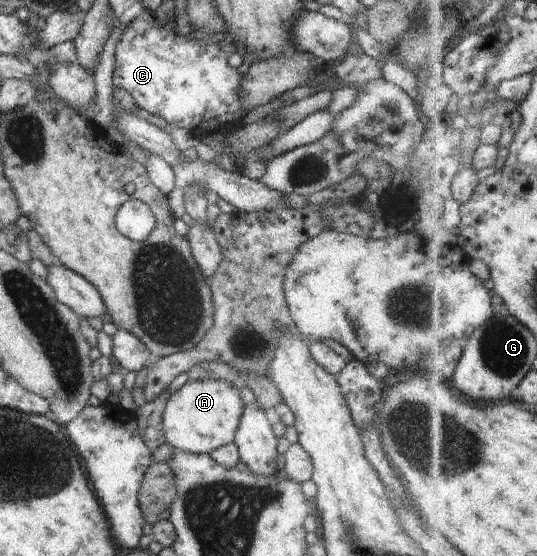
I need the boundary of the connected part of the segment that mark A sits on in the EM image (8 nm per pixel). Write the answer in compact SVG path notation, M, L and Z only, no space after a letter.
M223 379L188 380L165 403L162 424L166 442L193 454L209 454L233 443L245 406L238 389Z

